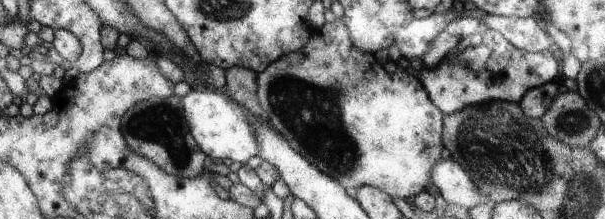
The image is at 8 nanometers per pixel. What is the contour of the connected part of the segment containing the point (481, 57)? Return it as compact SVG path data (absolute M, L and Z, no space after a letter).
M486 29L484 32L461 38L456 49L472 53L467 63L449 63L441 60L433 70L425 67L418 80L429 93L430 99L443 115L451 115L469 107L491 102L519 102L523 95L535 87L546 86L553 82L559 73L559 61L553 57L553 50L527 52L516 49L497 31Z

